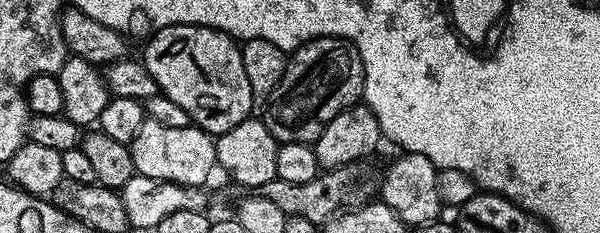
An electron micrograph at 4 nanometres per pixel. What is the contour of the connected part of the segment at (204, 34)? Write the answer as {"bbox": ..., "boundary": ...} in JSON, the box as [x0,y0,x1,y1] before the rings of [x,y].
{"bbox":[141,26,253,136],"boundary":[[[166,26],[146,39],[141,61],[157,80],[159,93],[189,112],[192,123],[212,136],[252,117],[253,92],[241,64],[241,46],[225,32],[204,26]]]}

